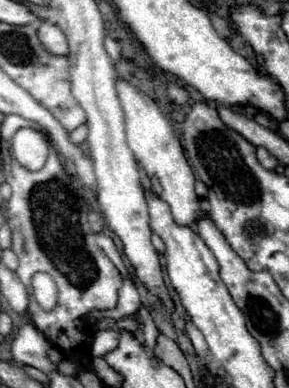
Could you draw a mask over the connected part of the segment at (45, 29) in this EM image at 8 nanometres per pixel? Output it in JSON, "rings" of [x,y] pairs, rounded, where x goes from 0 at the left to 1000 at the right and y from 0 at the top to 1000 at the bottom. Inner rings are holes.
{"rings":[[[145,54],[131,70],[131,95],[145,106],[145,116],[194,142],[235,142],[235,106],[221,95],[221,80],[166,54]]]}

